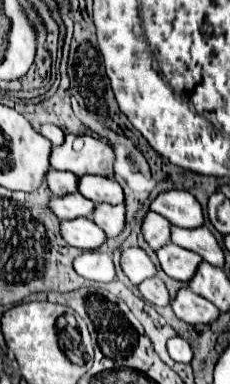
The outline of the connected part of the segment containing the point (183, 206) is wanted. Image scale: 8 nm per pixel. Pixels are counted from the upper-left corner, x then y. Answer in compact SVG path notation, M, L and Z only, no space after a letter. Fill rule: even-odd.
M166 191L152 201L152 211L164 215L172 225L196 229L204 225L202 205L188 191Z

